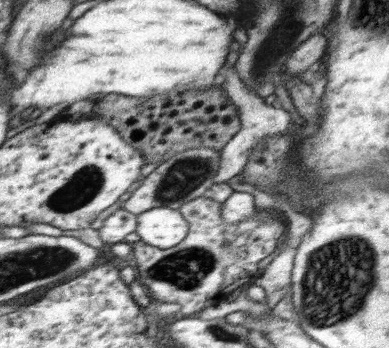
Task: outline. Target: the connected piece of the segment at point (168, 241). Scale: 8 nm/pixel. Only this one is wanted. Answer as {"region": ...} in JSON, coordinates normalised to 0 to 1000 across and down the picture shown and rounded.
{"region":[[[388,598],[352,618],[350,672],[386,707],[429,716],[463,701],[486,664],[483,635],[463,601]]]}

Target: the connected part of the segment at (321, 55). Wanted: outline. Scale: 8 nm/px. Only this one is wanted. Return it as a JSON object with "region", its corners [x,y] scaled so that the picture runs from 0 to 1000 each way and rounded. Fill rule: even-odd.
{"region":[[[797,103],[746,161],[735,184],[733,213],[776,218],[805,184],[835,170],[841,152],[838,109],[833,103]]]}

